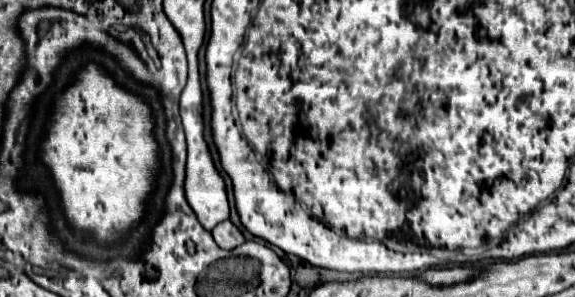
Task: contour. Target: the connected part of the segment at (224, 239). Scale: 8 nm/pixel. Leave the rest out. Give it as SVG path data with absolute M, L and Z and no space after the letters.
M225 220L225 222L221 222L221 224L217 224L215 228L213 228L213 238L215 238L215 242L223 248L223 250L231 250L231 248L237 248L237 246L241 246L243 242L245 242L245 238L243 238L243 232L231 222L231 220Z

